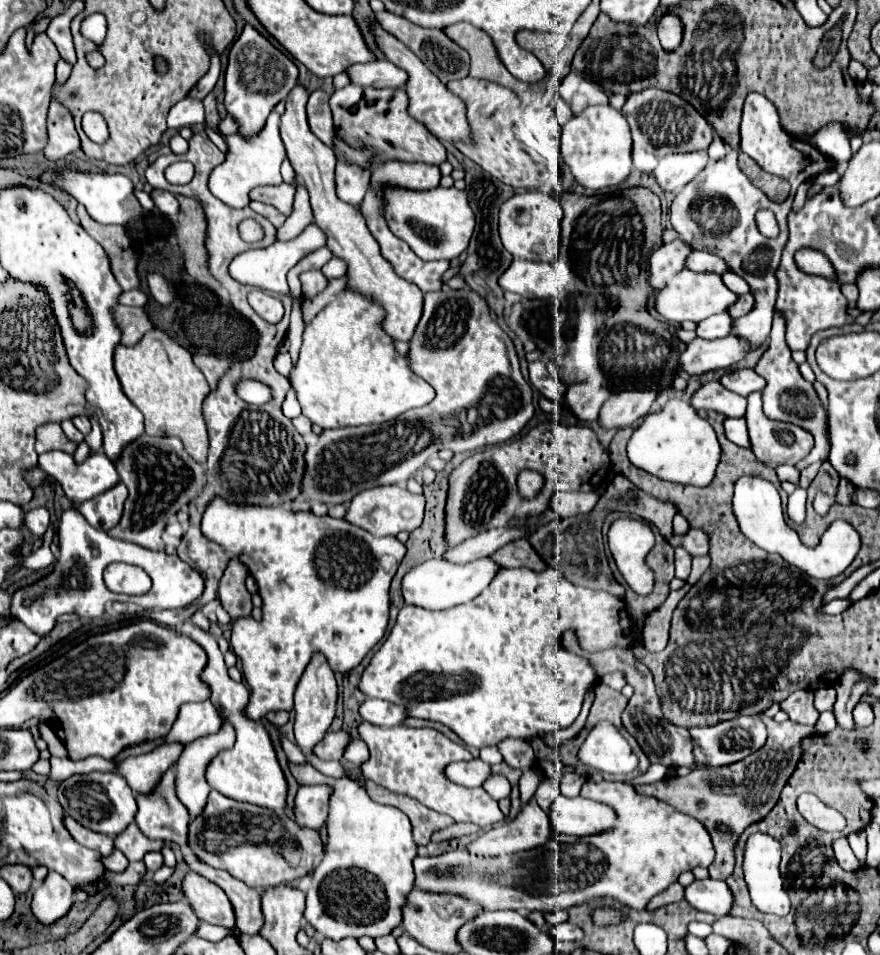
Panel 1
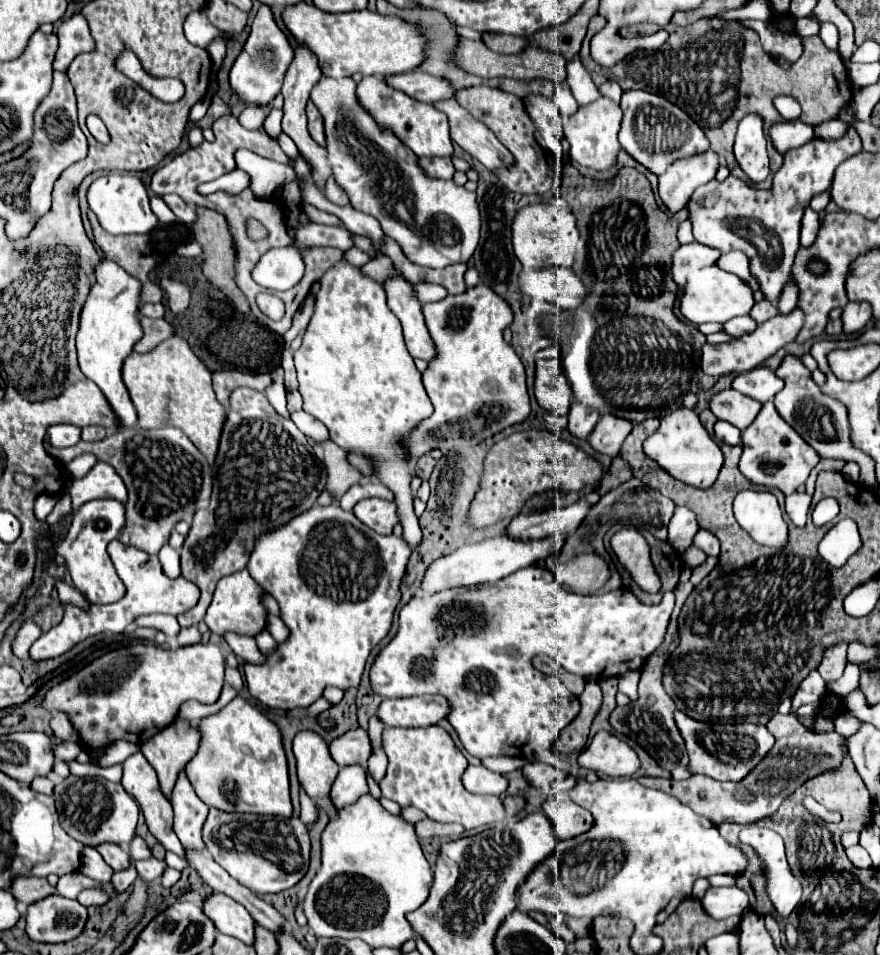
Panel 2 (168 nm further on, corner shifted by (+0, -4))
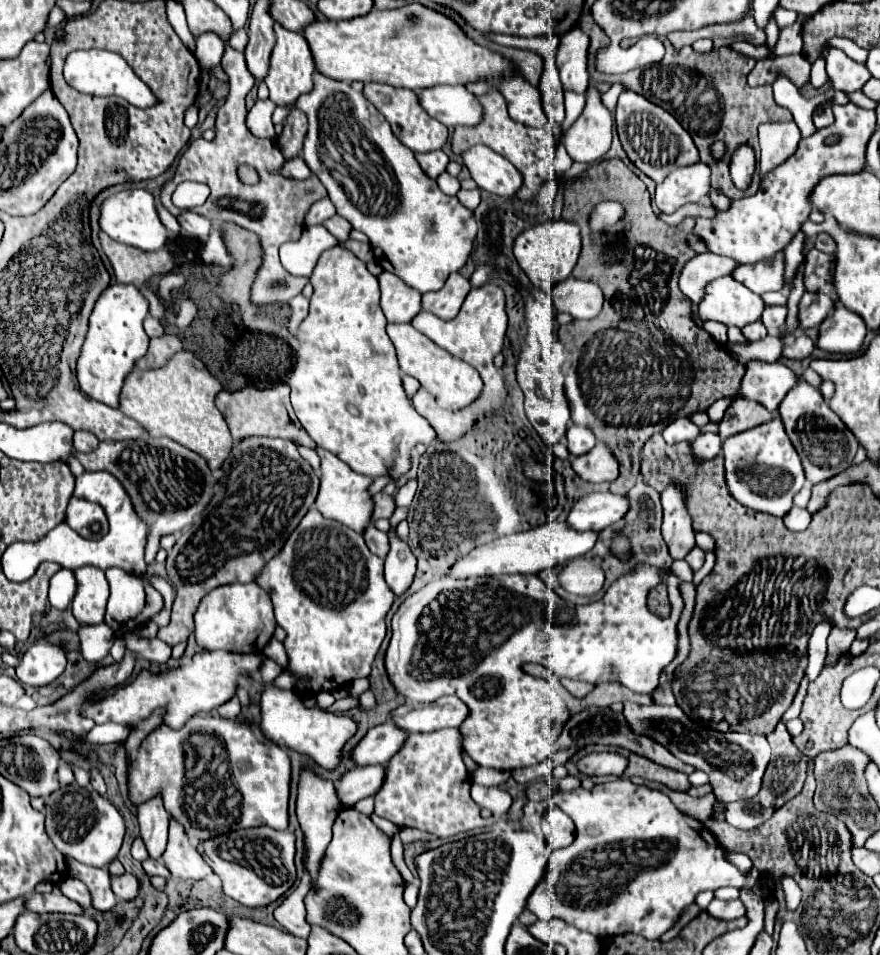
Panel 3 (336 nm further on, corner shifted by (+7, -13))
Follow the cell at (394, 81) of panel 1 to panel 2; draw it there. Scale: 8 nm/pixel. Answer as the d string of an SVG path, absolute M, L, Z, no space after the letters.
M419 70L387 76L385 82L391 88L401 90L407 96L421 100L421 102L427 102L427 104L433 104L435 100L443 100L443 98L453 98L453 88L449 86L447 80L429 76L429 74L419 72Z

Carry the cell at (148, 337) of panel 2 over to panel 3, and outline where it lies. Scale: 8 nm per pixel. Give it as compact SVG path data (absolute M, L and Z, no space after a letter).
M164 335L150 339L148 353L136 363L136 369L148 371L148 369L158 369L168 363L168 359L182 349L182 341L176 335Z

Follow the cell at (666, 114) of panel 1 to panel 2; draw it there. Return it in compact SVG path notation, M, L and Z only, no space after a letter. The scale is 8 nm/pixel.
M627 90L623 92L621 98L621 110L623 110L623 122L619 132L621 148L657 176L677 158L687 158L709 150L709 140L697 126L697 122L693 122L691 116L687 116L681 108L677 108L663 96L645 90Z

